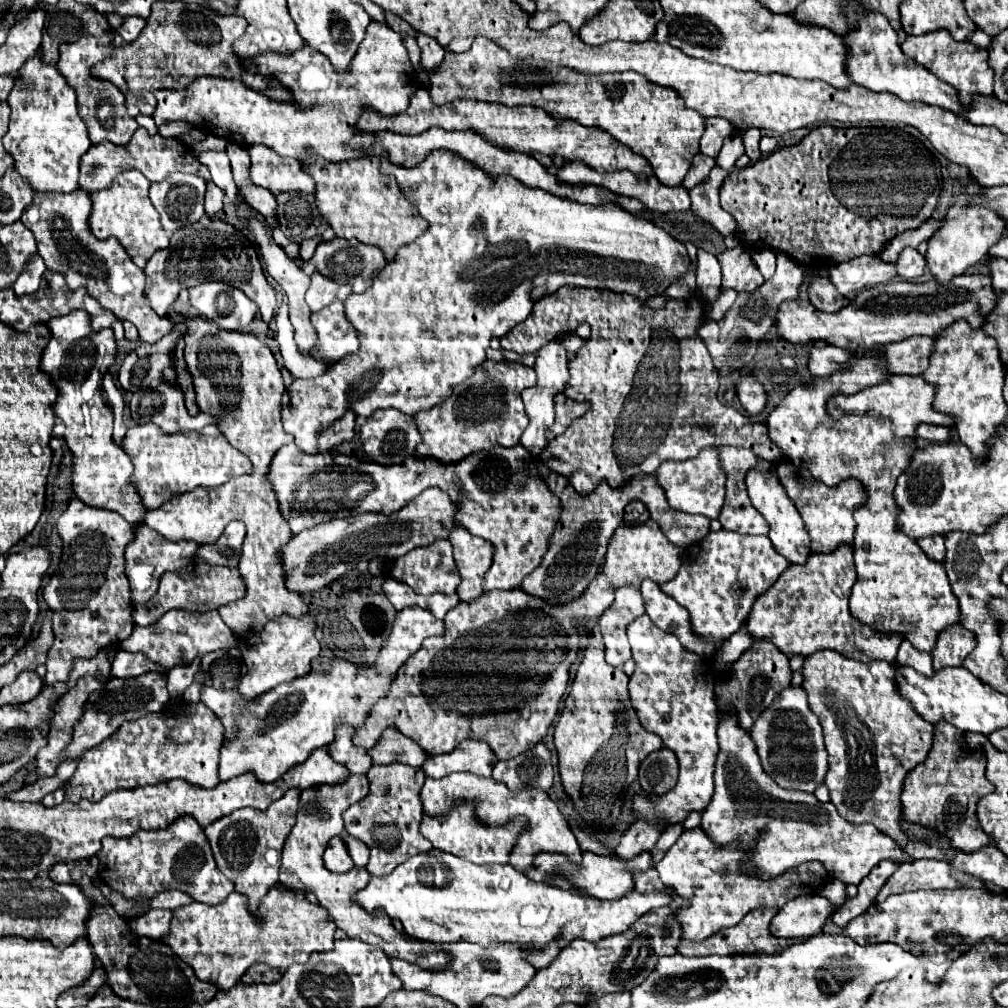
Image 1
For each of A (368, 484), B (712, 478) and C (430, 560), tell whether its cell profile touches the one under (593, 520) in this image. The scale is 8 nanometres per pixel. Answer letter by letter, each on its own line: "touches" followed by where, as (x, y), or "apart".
A: touches (551, 532)
B: touches (675, 508)
C: apart

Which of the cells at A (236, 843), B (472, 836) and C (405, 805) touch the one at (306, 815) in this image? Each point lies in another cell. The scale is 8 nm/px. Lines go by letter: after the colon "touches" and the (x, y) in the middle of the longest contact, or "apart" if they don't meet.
A: touches (287, 836)
B: apart
C: touches (355, 802)

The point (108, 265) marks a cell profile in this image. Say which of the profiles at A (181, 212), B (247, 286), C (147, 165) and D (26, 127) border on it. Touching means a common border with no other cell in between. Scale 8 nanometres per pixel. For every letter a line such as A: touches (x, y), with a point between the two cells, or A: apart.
A: apart
B: touches (147, 298)
C: touches (83, 191)
D: touches (55, 192)

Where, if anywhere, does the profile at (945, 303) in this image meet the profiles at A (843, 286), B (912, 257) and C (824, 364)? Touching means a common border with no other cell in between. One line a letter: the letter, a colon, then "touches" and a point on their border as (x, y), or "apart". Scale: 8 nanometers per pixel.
A: touches (871, 286)
B: touches (905, 280)
C: touches (837, 346)

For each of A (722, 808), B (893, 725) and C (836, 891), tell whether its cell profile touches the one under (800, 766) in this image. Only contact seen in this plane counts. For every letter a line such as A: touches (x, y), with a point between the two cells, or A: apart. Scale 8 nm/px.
A: touches (770, 775)
B: touches (821, 729)
C: apart

